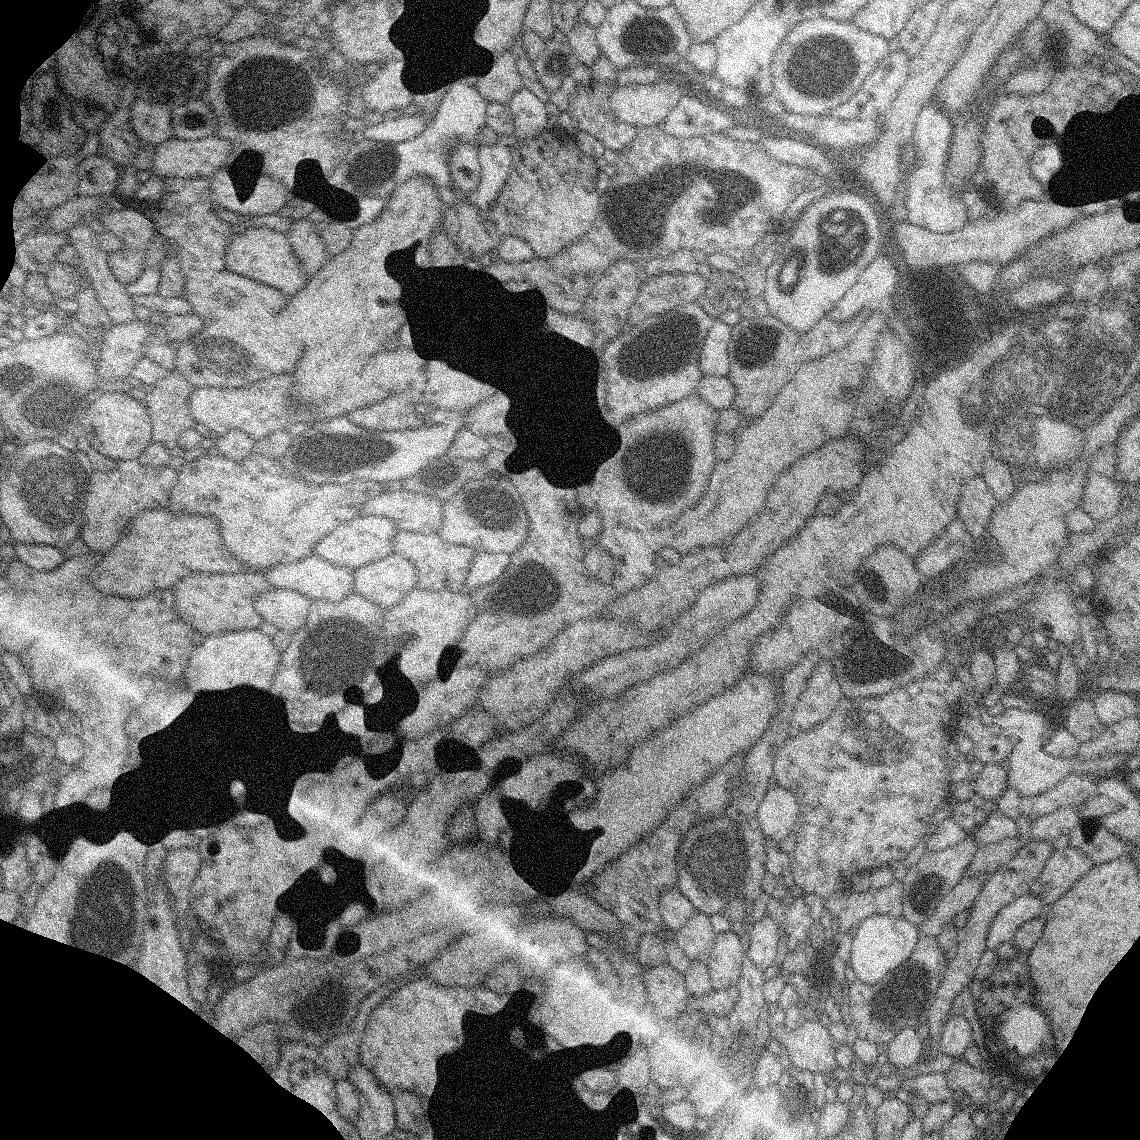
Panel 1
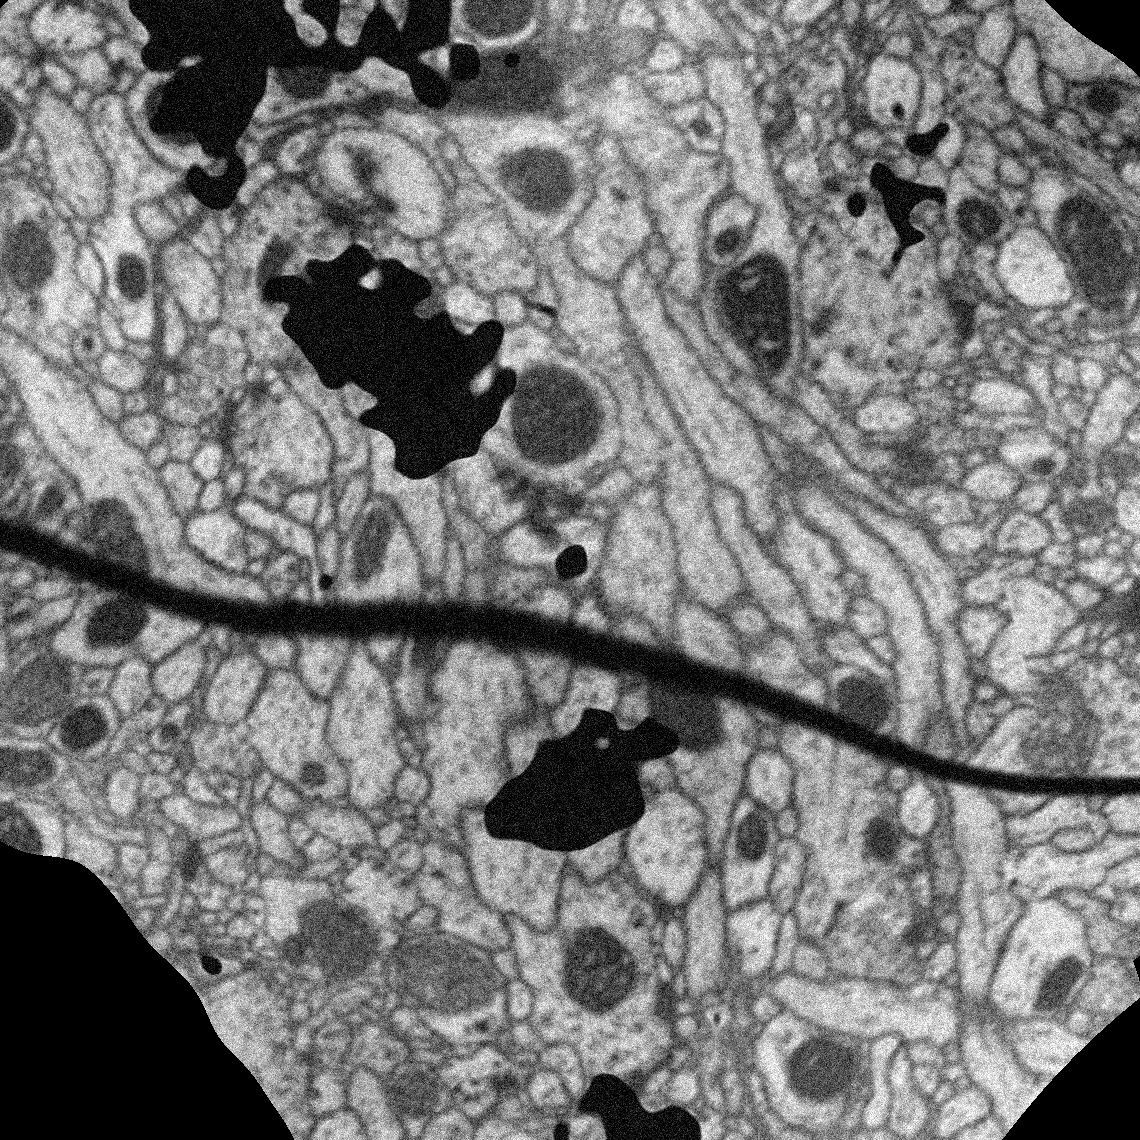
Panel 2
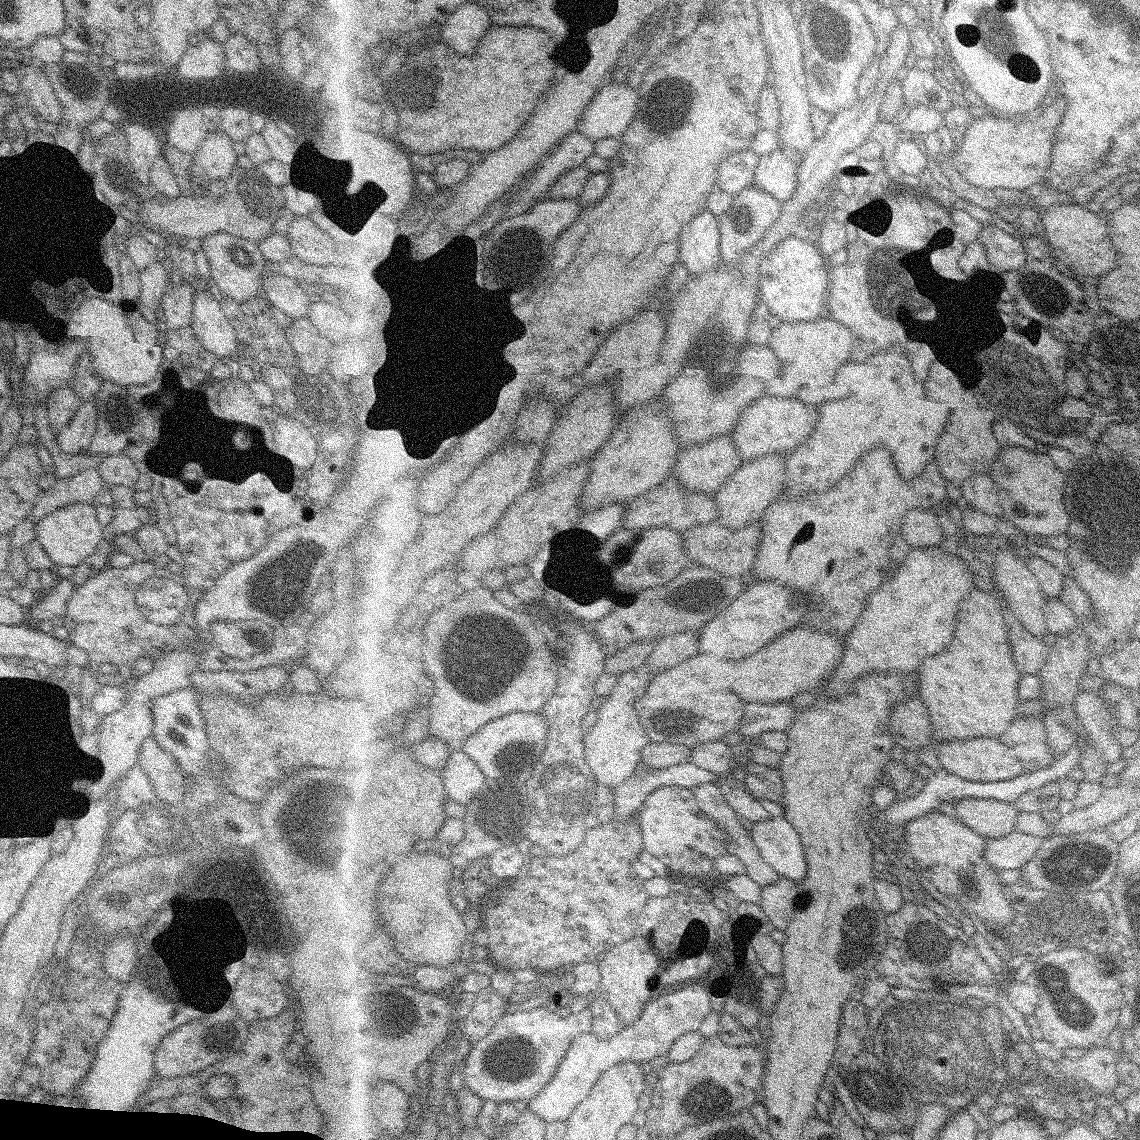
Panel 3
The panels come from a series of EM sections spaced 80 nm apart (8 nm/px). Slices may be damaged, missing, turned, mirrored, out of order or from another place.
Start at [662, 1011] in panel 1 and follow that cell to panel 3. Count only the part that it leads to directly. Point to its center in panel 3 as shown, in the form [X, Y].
[310, 244]

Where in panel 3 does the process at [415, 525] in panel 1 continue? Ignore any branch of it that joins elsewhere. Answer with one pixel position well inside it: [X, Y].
[732, 553]

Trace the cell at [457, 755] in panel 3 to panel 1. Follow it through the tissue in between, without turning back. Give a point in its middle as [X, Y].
[714, 361]

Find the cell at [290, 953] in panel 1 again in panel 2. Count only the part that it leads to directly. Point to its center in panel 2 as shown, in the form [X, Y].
[918, 804]

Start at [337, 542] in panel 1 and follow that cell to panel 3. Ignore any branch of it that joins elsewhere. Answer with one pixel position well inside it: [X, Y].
[745, 497]

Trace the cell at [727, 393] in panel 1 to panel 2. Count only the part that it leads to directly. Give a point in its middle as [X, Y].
[509, 305]

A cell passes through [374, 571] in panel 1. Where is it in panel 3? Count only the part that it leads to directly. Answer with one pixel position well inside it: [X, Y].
[703, 468]

